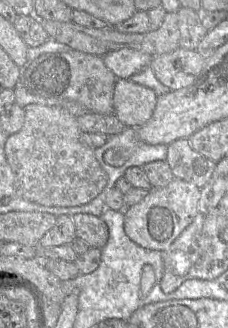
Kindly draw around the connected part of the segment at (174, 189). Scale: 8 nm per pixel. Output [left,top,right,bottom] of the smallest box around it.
[124,178,201,251]

